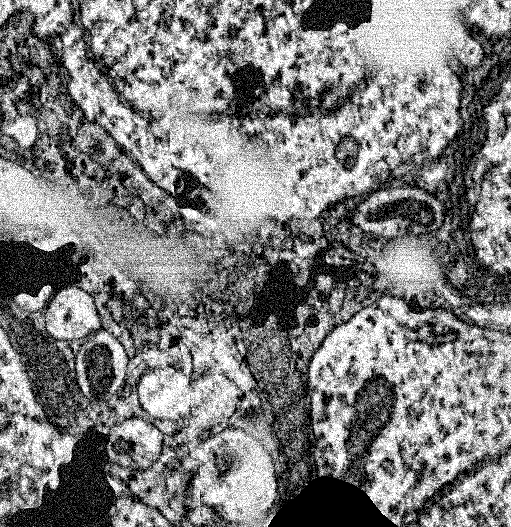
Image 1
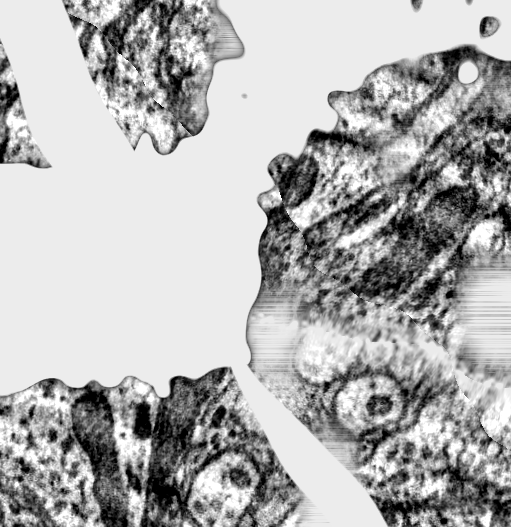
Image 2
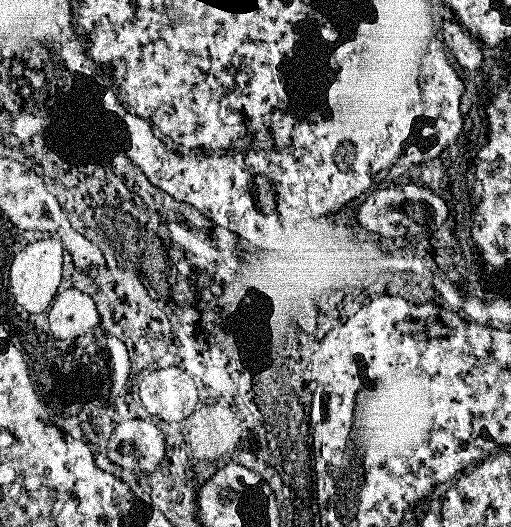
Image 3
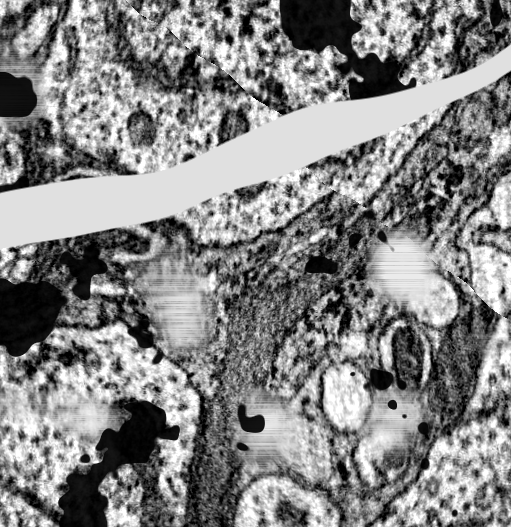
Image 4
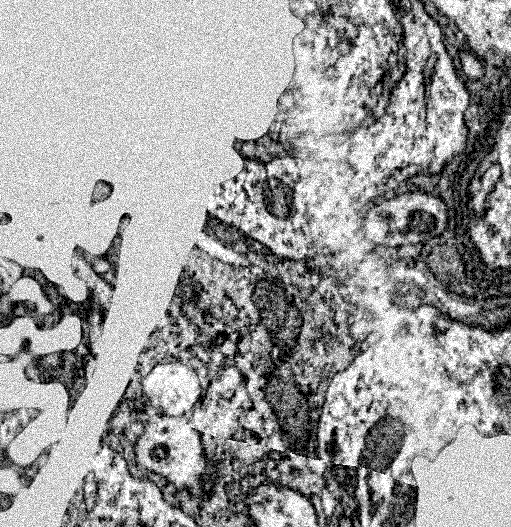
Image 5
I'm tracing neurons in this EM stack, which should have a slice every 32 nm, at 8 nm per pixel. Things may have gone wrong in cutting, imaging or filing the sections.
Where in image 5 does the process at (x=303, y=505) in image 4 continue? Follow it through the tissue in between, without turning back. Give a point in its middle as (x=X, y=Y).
(x=287, y=519)

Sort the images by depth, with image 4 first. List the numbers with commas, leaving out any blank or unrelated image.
4, 1, 3, 2, 5

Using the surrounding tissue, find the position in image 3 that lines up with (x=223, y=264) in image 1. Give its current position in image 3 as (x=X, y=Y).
(x=226, y=295)

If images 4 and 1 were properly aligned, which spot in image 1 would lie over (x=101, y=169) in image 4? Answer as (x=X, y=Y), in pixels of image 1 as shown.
(x=387, y=190)

